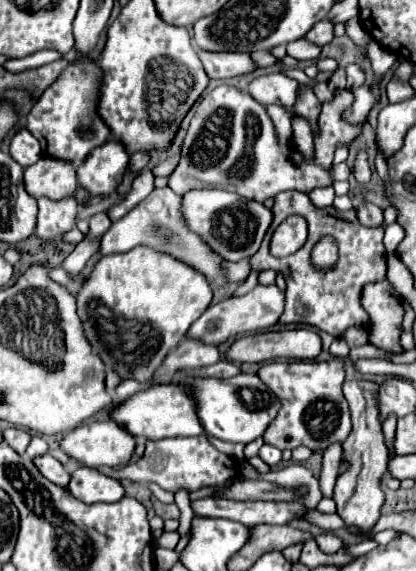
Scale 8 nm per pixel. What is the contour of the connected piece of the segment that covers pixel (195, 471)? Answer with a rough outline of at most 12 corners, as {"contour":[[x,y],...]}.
{"contour":[[207,436],[147,440],[145,454],[99,472],[175,494],[237,476]]}

